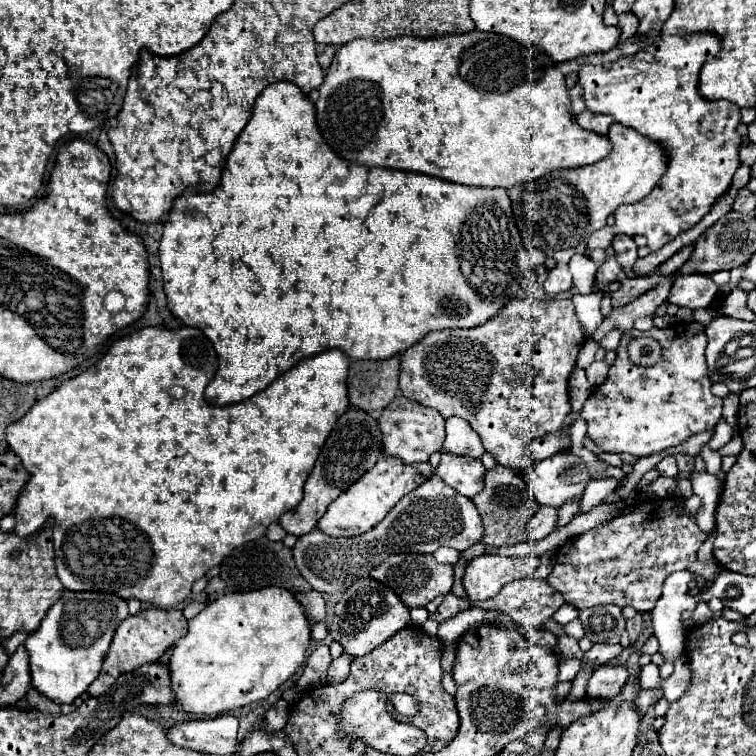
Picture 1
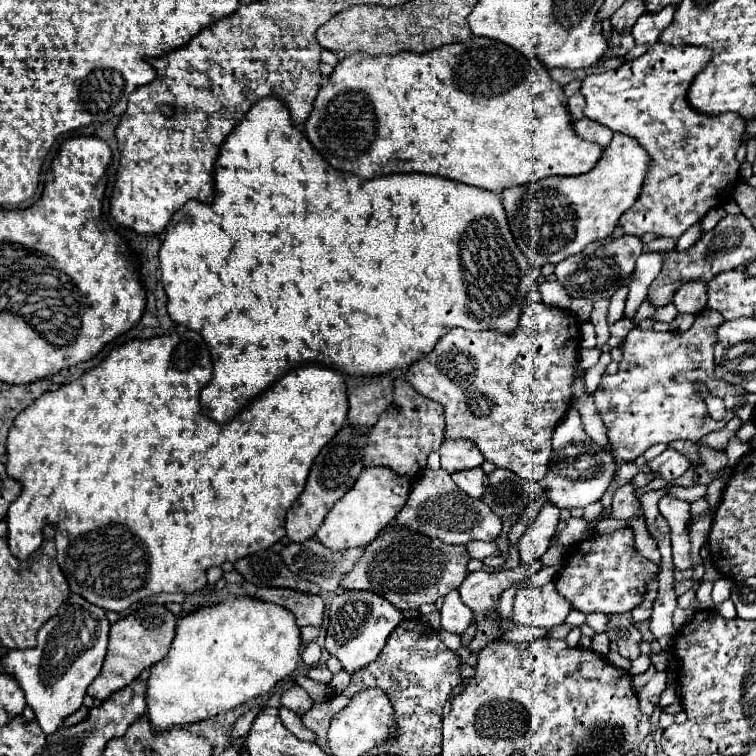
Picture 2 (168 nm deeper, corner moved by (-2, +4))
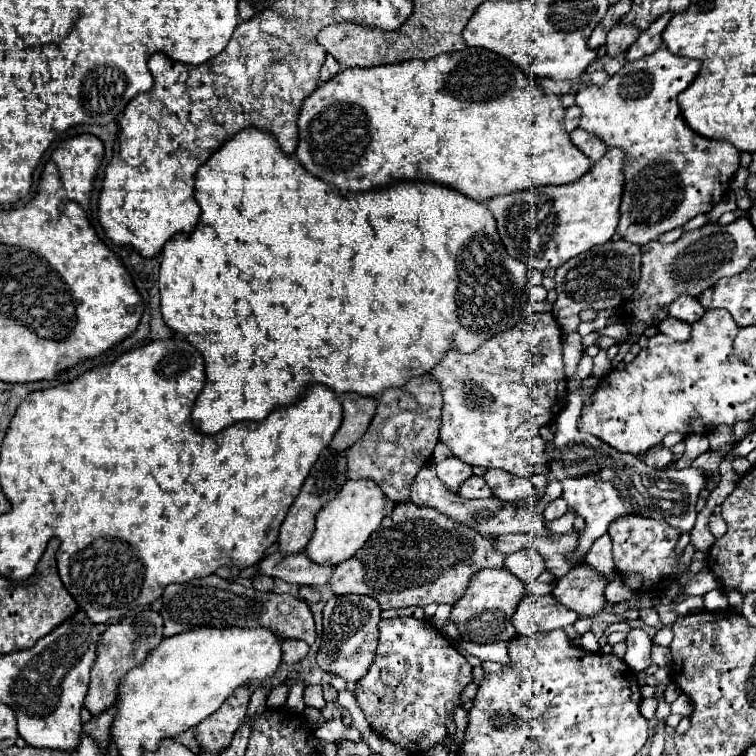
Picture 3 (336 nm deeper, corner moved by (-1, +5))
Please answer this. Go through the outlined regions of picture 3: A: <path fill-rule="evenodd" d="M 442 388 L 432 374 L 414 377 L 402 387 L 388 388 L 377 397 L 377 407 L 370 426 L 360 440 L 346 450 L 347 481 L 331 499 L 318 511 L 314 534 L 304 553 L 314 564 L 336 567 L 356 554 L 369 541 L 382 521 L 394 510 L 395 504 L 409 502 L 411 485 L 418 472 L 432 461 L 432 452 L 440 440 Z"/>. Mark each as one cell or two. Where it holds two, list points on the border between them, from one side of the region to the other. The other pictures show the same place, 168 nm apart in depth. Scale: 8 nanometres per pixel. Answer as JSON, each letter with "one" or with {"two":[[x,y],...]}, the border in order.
{"A":{"two":[[347,480],[371,480],[394,504]]}}

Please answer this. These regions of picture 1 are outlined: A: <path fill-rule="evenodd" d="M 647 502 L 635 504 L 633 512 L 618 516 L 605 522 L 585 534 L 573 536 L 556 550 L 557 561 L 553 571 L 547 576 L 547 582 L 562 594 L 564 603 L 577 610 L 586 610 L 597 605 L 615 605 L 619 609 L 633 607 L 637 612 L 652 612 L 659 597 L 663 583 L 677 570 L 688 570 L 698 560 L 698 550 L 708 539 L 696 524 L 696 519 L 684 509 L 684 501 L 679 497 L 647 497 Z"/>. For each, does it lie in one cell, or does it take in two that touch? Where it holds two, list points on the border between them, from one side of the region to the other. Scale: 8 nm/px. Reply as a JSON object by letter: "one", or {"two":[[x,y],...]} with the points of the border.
{"A":"one"}

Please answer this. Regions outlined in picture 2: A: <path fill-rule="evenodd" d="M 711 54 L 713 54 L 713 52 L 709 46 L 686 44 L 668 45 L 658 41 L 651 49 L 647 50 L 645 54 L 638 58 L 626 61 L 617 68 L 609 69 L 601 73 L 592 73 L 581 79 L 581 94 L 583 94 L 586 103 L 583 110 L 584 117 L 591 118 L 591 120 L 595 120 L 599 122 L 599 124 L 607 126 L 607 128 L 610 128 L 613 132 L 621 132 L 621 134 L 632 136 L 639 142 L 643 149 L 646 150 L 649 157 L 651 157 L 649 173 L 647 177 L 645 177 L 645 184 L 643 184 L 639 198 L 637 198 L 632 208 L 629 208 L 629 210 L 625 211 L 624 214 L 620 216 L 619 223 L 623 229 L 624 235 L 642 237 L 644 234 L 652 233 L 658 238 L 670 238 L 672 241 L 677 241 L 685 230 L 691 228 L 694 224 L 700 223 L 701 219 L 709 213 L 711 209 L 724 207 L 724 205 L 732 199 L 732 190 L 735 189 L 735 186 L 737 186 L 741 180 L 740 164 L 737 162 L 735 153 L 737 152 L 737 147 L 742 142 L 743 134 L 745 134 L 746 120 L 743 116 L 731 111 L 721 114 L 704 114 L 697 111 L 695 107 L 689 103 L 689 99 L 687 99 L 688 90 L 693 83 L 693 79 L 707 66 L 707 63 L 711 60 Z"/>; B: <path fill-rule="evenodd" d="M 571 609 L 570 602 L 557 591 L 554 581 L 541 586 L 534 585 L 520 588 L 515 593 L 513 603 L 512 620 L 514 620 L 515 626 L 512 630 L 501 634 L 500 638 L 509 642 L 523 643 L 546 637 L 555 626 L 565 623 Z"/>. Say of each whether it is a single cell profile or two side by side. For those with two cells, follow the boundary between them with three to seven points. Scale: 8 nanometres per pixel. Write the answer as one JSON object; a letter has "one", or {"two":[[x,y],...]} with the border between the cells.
{"A":"one","B":{"two":[[515,625],[535,625],[548,631]]}}

